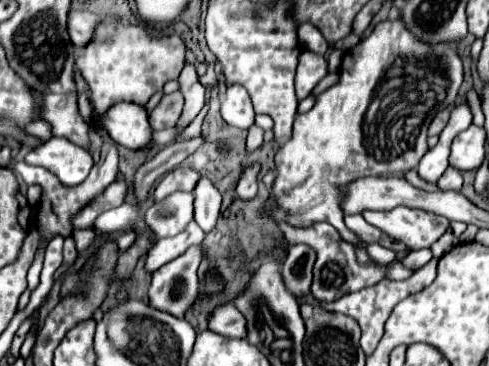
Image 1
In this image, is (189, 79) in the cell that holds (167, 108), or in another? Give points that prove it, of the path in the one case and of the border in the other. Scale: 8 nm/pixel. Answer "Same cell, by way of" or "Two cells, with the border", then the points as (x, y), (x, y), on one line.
Two cells, with the border (178, 127), (178, 123), (180, 117), (183, 115), (185, 105), (183, 93), (179, 91)

